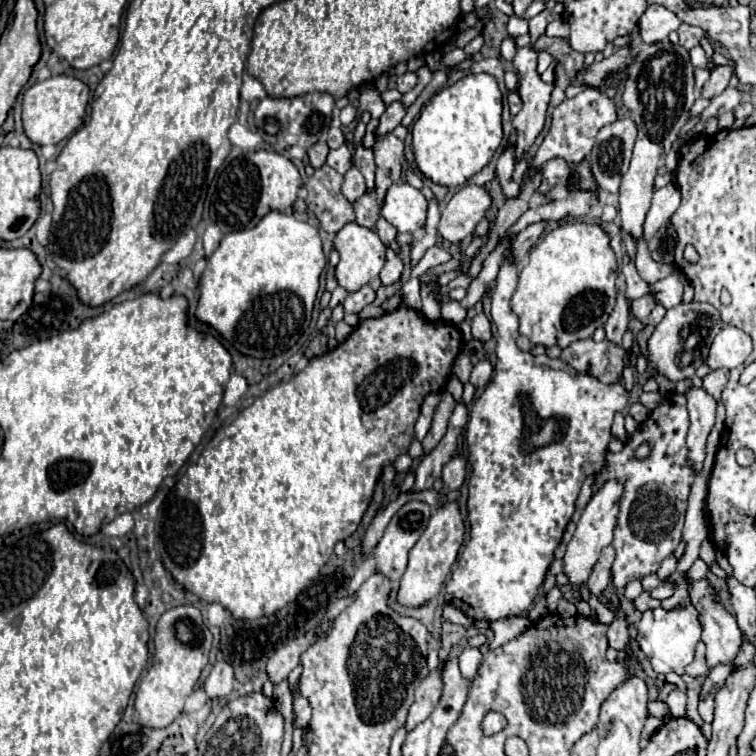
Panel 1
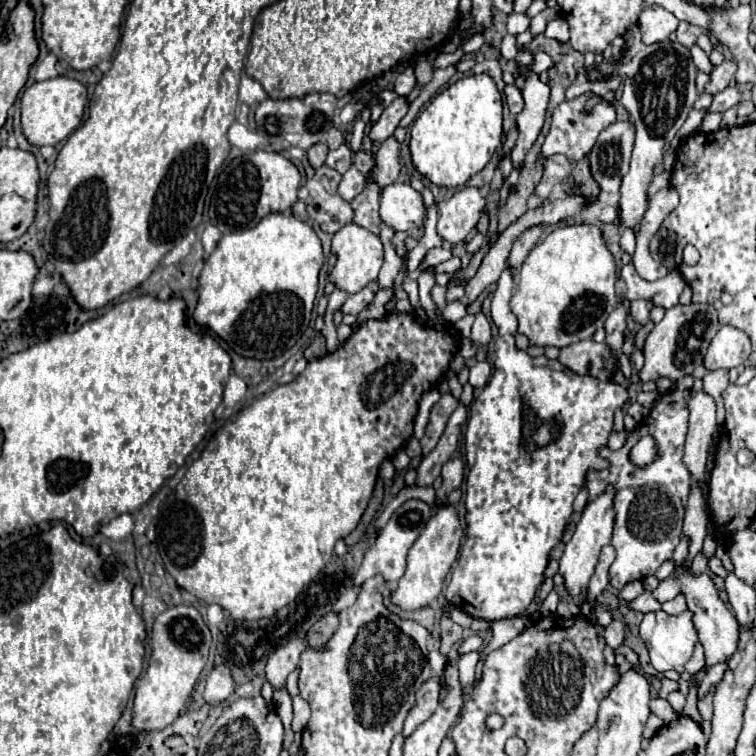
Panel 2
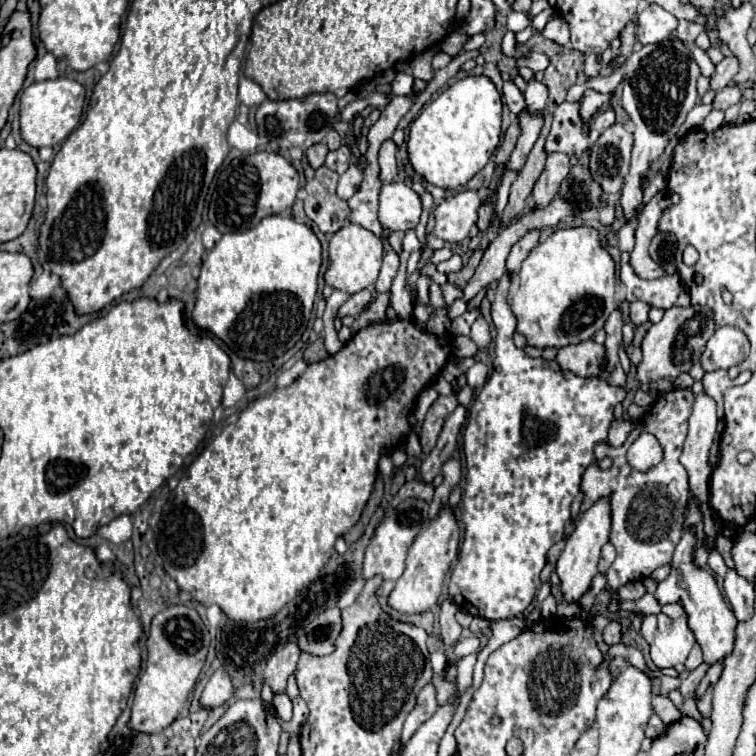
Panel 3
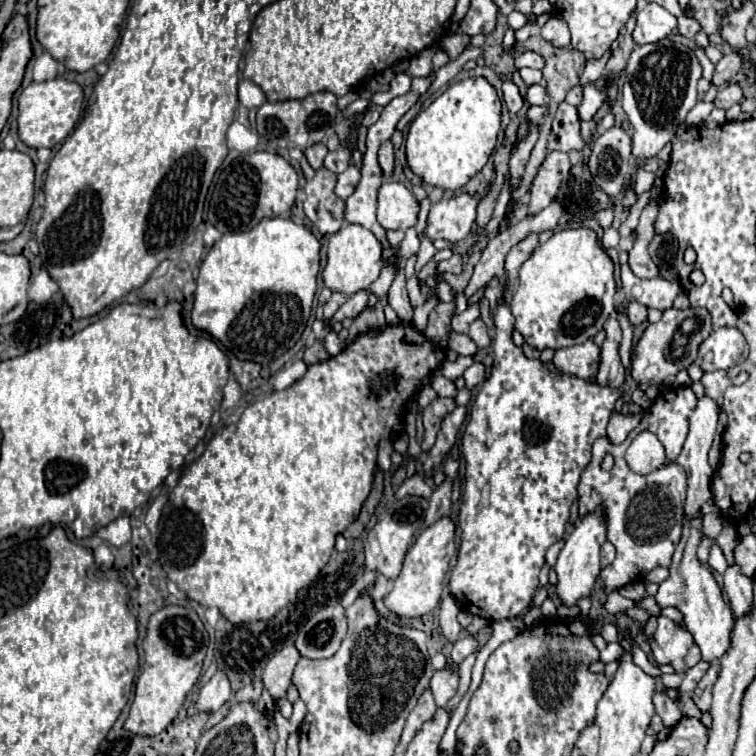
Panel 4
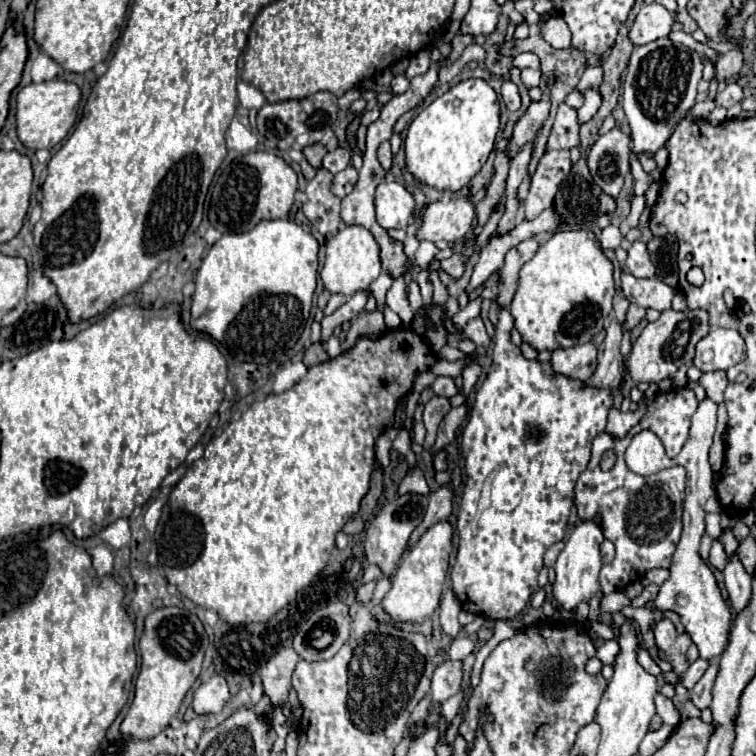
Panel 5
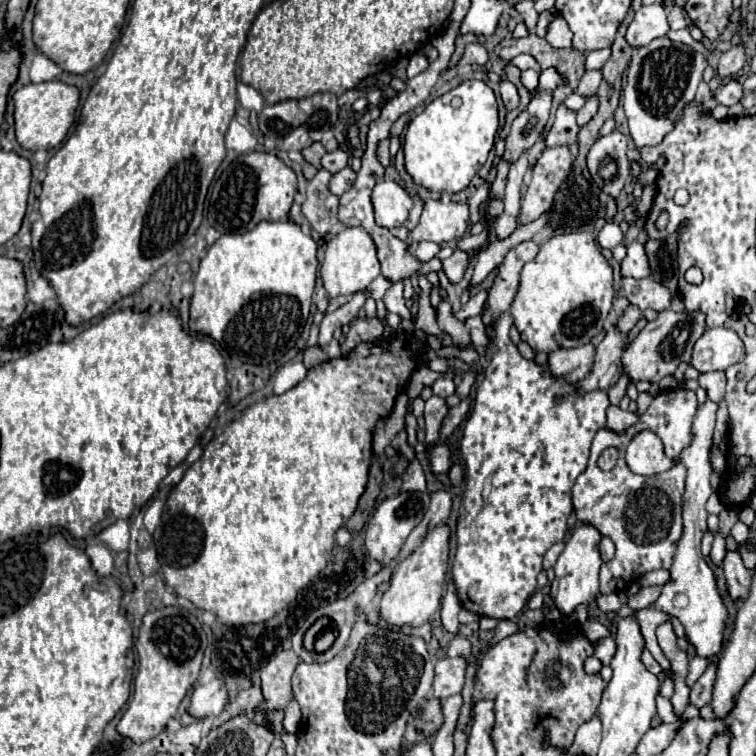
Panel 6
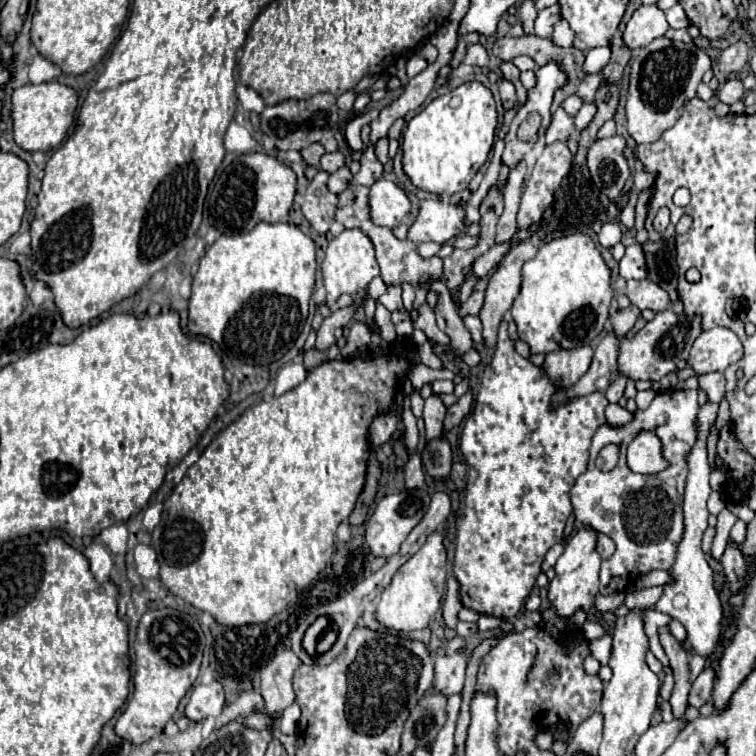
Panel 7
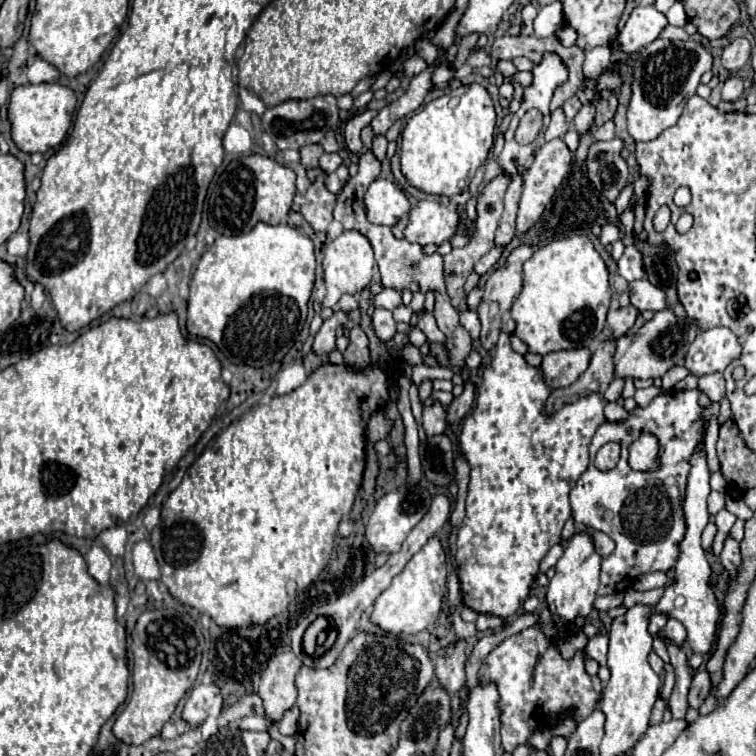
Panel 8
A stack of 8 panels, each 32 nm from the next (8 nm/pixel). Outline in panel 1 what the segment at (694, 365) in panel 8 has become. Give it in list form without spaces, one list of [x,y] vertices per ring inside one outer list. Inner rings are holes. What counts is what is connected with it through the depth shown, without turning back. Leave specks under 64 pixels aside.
[[[724,326],[710,346],[706,364],[712,370],[716,368],[732,370],[736,366],[742,366],[750,354],[752,354],[750,336],[736,326]]]

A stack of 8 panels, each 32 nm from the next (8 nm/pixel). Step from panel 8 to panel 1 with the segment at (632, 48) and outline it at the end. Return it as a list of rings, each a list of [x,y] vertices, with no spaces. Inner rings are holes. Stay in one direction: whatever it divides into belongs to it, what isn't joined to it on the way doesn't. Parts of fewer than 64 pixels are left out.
[[[652,4],[642,14],[638,26],[640,26],[642,40],[646,44],[654,44],[654,42],[660,42],[660,40],[668,38],[668,34],[678,30],[680,24],[682,24],[682,20],[674,12],[666,10],[660,4]]]

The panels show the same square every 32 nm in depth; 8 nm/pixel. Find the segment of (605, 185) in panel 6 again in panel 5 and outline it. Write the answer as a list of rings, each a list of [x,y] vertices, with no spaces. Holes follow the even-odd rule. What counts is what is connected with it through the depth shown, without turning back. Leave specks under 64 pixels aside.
[[[618,128],[600,136],[588,154],[588,168],[594,182],[610,196],[618,196],[630,174],[630,136]]]

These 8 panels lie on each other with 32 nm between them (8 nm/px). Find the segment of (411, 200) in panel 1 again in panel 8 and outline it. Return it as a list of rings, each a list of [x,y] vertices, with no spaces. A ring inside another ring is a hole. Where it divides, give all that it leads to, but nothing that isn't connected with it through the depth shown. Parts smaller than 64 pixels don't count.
[[[376,178],[366,194],[364,194],[364,208],[368,222],[394,226],[410,208],[408,198],[400,188],[384,178]]]

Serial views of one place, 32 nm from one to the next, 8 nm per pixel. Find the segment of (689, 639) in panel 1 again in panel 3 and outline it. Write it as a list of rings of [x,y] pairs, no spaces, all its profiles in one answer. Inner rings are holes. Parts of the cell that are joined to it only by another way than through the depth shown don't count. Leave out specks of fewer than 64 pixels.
[[[682,616],[678,620],[670,620],[666,634],[656,634],[654,642],[650,644],[650,656],[658,668],[672,668],[686,660],[694,644],[696,638],[688,628],[686,616]]]

